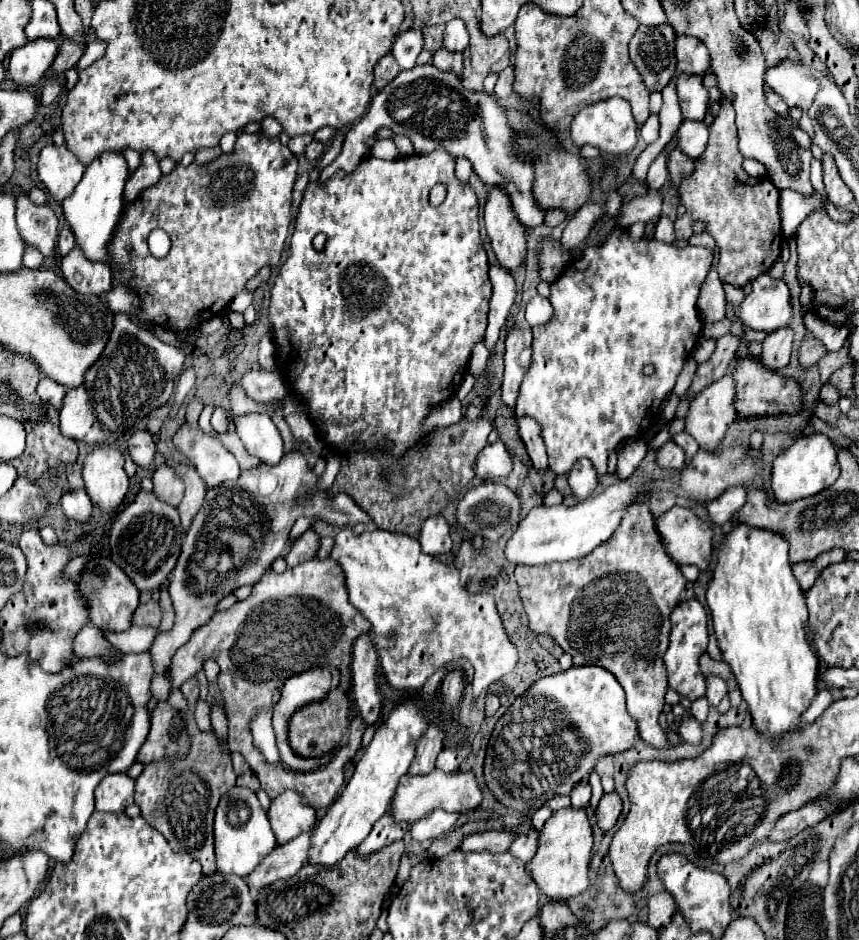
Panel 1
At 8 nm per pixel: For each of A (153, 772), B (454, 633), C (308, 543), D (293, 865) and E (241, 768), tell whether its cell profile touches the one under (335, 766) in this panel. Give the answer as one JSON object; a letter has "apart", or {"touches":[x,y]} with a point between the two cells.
{"A":{"touches":[183,693]},"B":{"touches":[348,594]},"C":{"touches":[301,563]},"D":"apart","E":{"touches":[250,768]}}

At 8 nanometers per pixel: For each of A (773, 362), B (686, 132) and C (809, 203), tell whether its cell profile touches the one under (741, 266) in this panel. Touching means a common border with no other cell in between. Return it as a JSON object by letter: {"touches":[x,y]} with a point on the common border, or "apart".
{"A":"apart","B":{"touches":[705,145]},"C":{"touches":[780,216]}}

